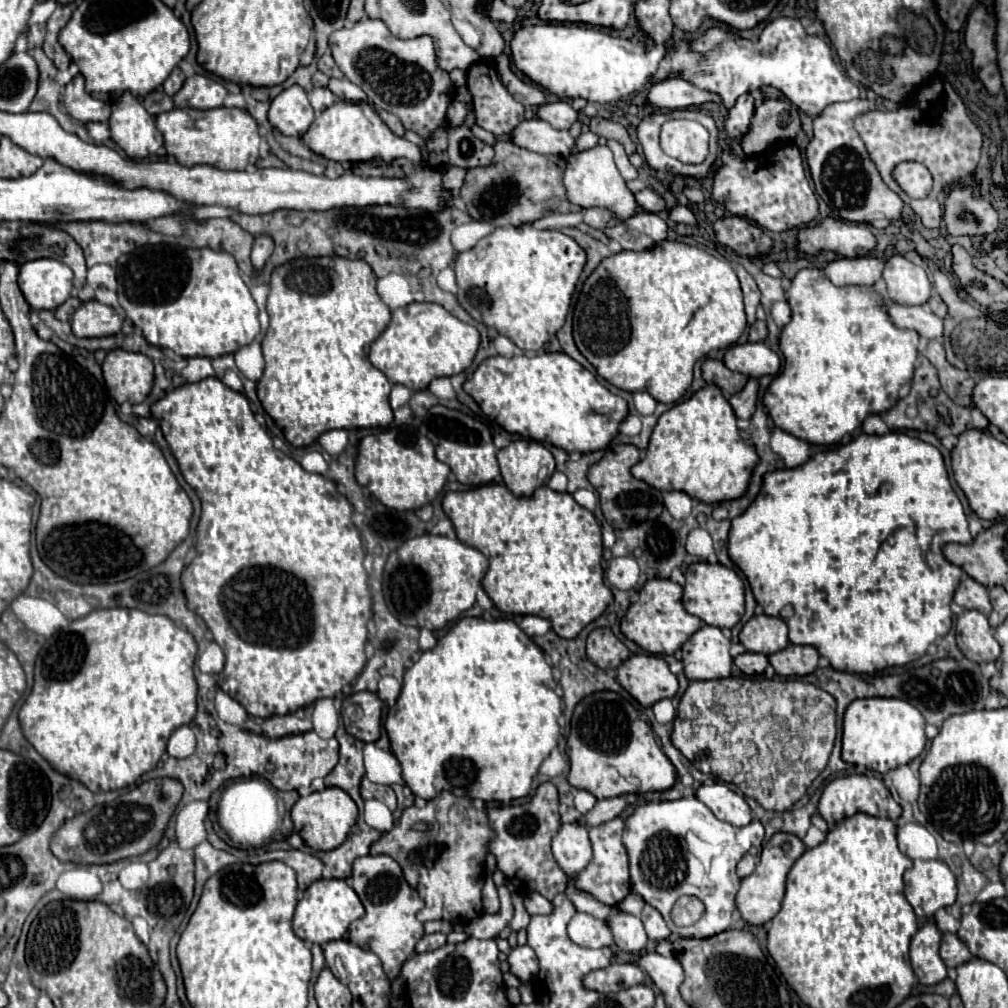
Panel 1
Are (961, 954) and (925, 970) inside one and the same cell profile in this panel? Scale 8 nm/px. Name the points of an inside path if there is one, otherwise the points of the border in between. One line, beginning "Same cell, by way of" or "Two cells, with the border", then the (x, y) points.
Two cells, with the border (943, 933), (942, 941), (939, 947), (939, 953), (949, 971)

